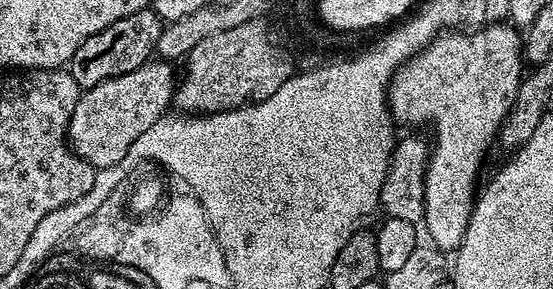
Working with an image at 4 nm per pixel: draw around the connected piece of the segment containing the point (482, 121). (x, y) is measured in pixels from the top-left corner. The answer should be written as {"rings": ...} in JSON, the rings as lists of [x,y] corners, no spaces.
{"rings":[[[487,24],[484,25],[482,28],[472,29],[470,32],[442,32],[436,35],[434,39],[427,46],[423,47],[419,53],[413,55],[408,62],[403,63],[402,66],[399,67],[398,70],[395,71],[393,77],[391,77],[391,84],[387,88],[387,108],[391,111],[391,117],[394,119],[396,123],[404,122],[407,126],[431,126],[431,130],[435,133],[435,142],[434,138],[433,141],[430,143],[429,146],[429,153],[427,156],[427,171],[425,172],[425,210],[423,212],[423,220],[421,223],[422,229],[425,231],[427,229],[427,234],[429,237],[430,245],[434,246],[436,249],[442,252],[454,252],[459,249],[459,245],[461,244],[461,240],[465,236],[465,228],[469,224],[469,220],[471,219],[471,210],[475,206],[475,200],[477,197],[477,187],[480,185],[479,182],[479,173],[483,170],[483,161],[487,158],[487,153],[491,150],[491,145],[494,147],[496,145],[497,139],[499,137],[499,130],[503,127],[503,122],[509,116],[509,112],[513,108],[513,100],[517,96],[517,88],[523,83],[523,79],[525,77],[525,69],[523,70],[523,66],[525,67],[525,59],[523,57],[523,40],[520,34],[520,31],[516,29],[516,27],[510,24]]]}

